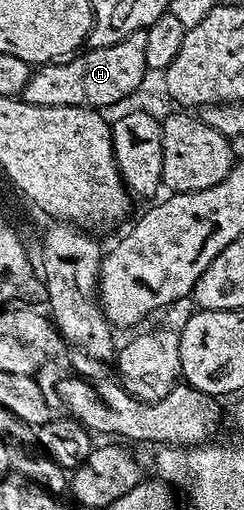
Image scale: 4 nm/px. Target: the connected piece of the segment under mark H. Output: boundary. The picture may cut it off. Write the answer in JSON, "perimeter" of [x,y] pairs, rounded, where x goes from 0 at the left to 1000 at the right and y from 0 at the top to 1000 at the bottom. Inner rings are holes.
{"perimeter":[[[570,57],[549,61],[549,69],[451,92],[348,94],[275,116],[160,129],[107,163],[90,196],[115,206],[172,210],[348,206],[357,214],[426,218],[439,206],[516,196],[611,143],[598,124],[598,57]]]}

